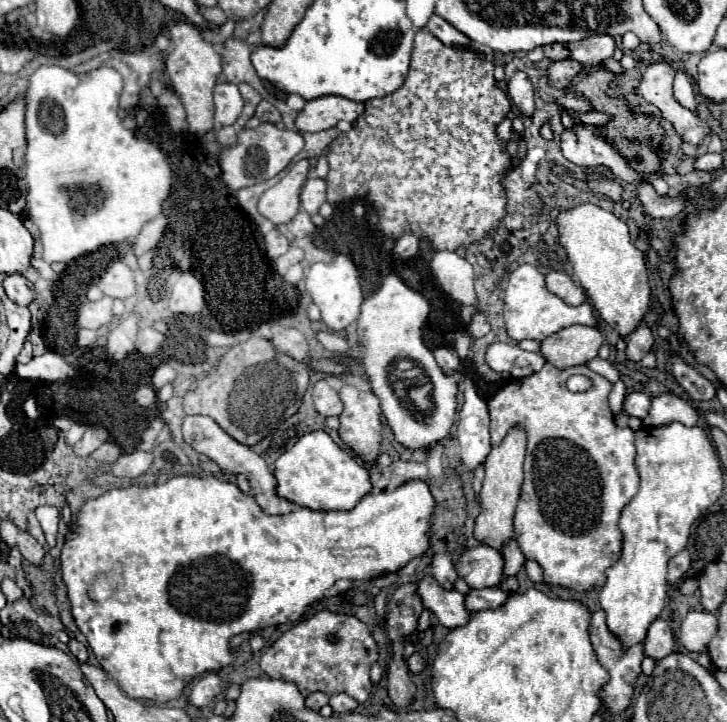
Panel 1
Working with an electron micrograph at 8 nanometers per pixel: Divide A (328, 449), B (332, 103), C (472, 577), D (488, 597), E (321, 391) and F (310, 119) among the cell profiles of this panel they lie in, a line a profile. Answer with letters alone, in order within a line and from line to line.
A
B F
C
D
E

